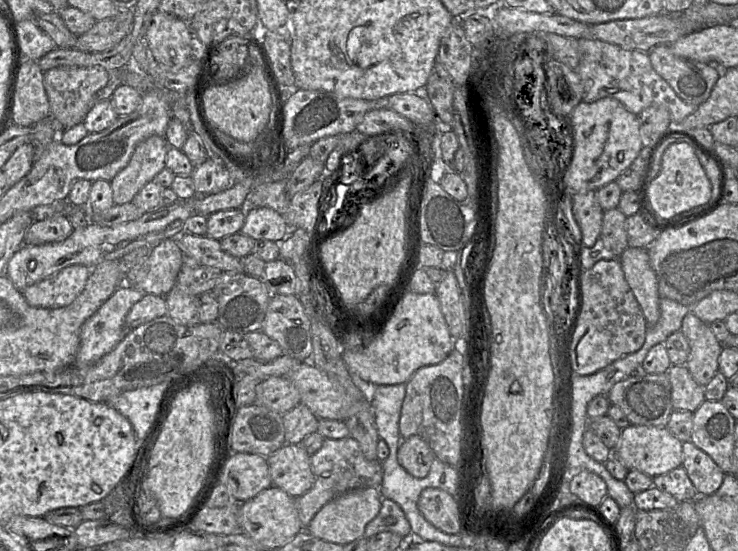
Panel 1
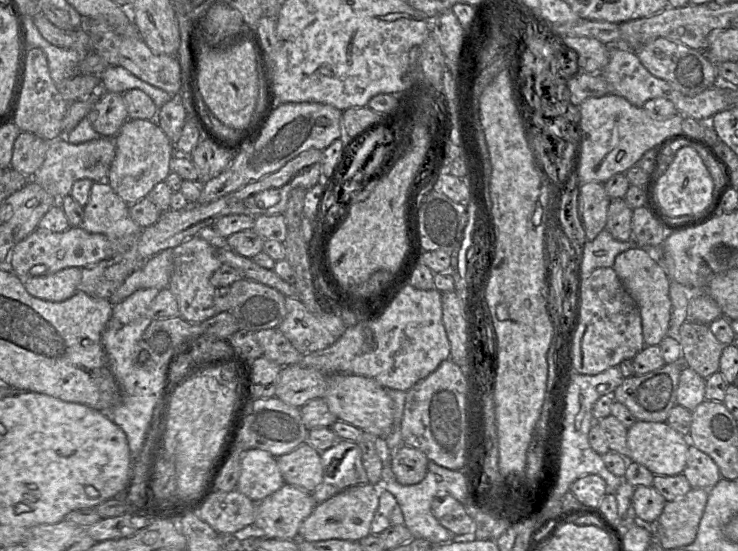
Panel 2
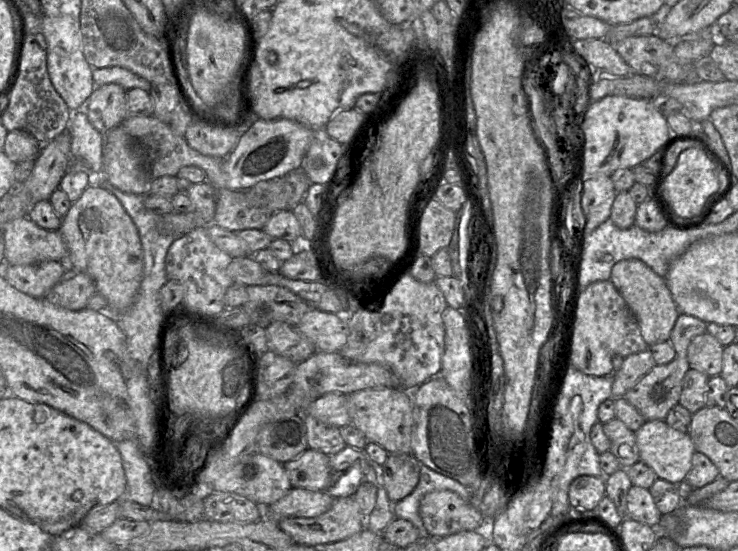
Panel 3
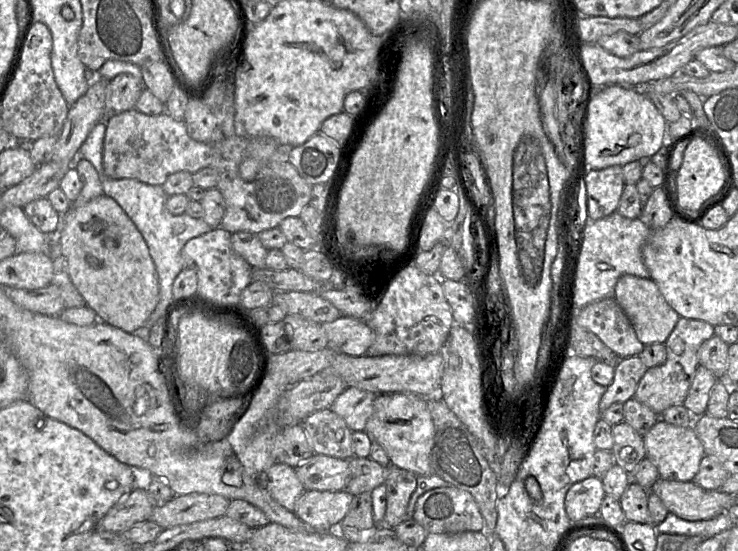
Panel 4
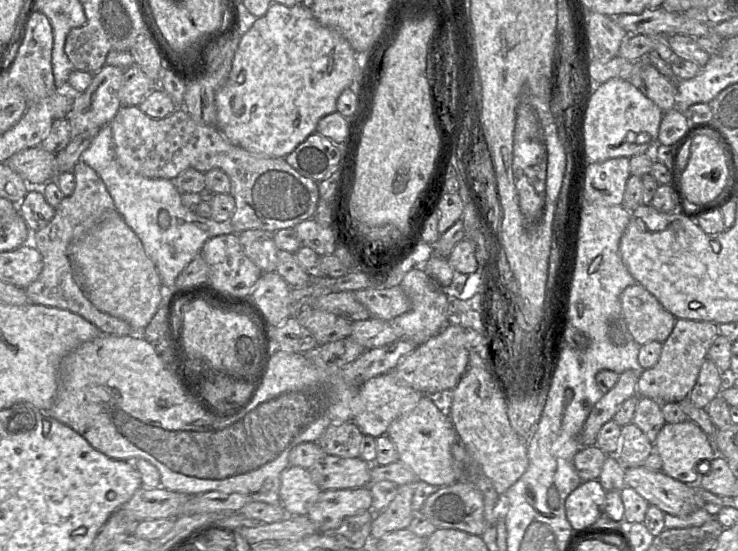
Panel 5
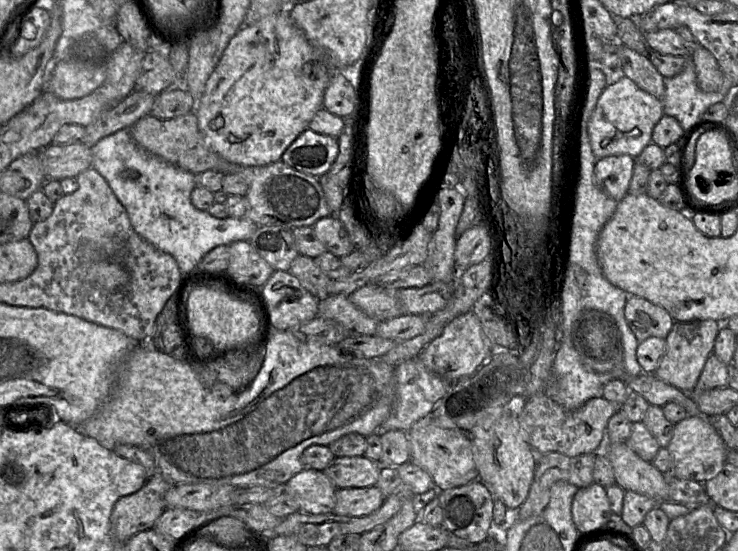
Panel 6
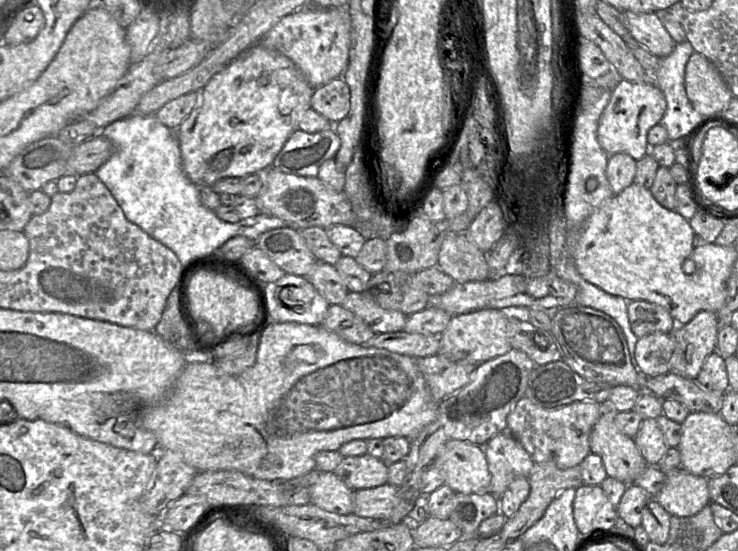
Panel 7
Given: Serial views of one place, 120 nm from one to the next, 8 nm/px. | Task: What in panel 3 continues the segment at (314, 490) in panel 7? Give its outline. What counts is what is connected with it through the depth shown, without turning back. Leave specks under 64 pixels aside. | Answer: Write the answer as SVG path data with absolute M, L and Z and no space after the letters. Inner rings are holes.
M256 453L251 456L251 470L258 471L255 478L247 480L247 497L260 507L267 507L284 497L292 485L283 464Z

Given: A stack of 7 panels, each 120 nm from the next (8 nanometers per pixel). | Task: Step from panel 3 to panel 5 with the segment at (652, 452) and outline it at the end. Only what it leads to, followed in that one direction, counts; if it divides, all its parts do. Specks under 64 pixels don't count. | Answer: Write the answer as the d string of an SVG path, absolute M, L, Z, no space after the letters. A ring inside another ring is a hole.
M690 420L665 423L654 442L654 451L662 460L662 472L682 483L694 485L709 471L710 461L718 454L700 427Z

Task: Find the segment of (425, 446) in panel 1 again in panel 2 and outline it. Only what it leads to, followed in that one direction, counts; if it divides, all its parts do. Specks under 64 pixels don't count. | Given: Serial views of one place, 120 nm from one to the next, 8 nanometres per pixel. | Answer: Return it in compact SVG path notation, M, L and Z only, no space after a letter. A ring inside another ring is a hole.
M401 445L392 454L391 469L401 485L416 485L420 483L427 474L429 459L419 449Z

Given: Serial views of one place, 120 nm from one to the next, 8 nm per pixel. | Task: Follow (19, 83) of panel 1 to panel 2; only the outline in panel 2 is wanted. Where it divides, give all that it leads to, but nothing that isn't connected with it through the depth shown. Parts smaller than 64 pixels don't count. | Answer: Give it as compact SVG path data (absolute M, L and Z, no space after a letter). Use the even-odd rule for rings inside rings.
M40 48L28 49L12 122L21 132L35 134L47 142L53 141L63 135L61 123L68 106L69 103L63 99L50 76L45 53Z

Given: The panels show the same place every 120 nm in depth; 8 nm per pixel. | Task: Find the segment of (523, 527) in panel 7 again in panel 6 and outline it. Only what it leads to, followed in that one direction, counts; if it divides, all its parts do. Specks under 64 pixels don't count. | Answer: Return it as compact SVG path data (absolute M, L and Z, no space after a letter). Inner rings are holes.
M552 452L538 455L528 497L515 512L515 520L524 521L541 514L548 506L551 488L557 482L566 482L579 489L593 484L595 459L596 454L568 457Z

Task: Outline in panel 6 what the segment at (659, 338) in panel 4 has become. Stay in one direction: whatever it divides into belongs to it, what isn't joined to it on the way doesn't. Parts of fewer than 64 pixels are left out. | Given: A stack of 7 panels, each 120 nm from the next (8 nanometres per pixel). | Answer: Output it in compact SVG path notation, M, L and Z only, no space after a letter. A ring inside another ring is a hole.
M630 294L624 315L639 343L650 337L666 339L674 324L673 318L664 308Z

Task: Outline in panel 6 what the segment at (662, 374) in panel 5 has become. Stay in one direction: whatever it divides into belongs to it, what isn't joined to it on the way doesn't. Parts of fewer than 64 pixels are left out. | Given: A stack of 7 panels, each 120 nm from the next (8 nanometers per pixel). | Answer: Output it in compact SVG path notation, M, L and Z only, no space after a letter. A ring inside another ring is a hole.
M712 319L691 322L675 321L665 339L666 350L654 375L683 392L693 391L706 360L713 354L715 340L722 324Z

